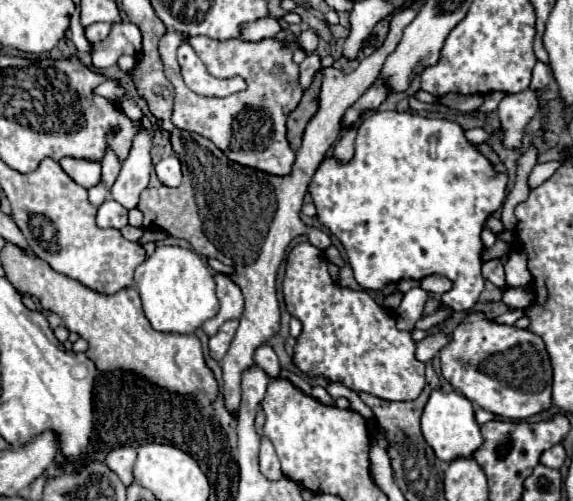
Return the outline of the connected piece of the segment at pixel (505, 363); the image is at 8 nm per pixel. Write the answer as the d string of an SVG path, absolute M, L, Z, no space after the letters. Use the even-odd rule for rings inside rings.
M468 312L466 322L462 322L452 332L450 344L444 346L444 350L440 350L440 362L442 362L442 374L454 386L454 390L458 390L470 402L478 404L480 408L500 418L524 420L552 406L552 366L548 360L548 352L544 348L542 338L528 330L516 330L512 326L502 326L502 324L488 320L480 312Z

